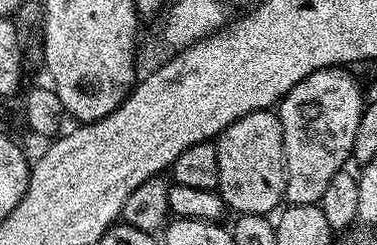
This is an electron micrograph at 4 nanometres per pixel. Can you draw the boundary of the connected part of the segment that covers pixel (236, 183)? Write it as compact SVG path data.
M273 111L253 112L232 122L217 136L214 149L216 162L220 162L216 191L231 213L264 216L283 203L286 163L282 160L282 124Z

